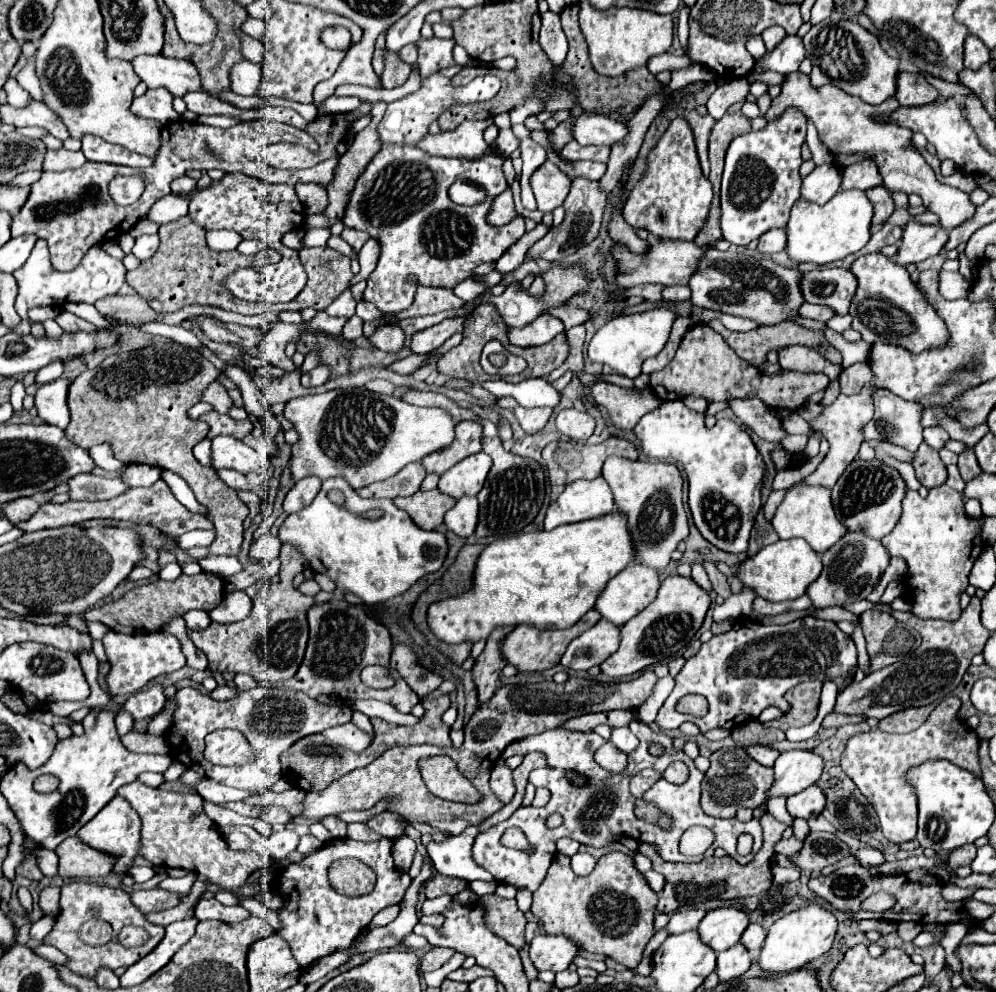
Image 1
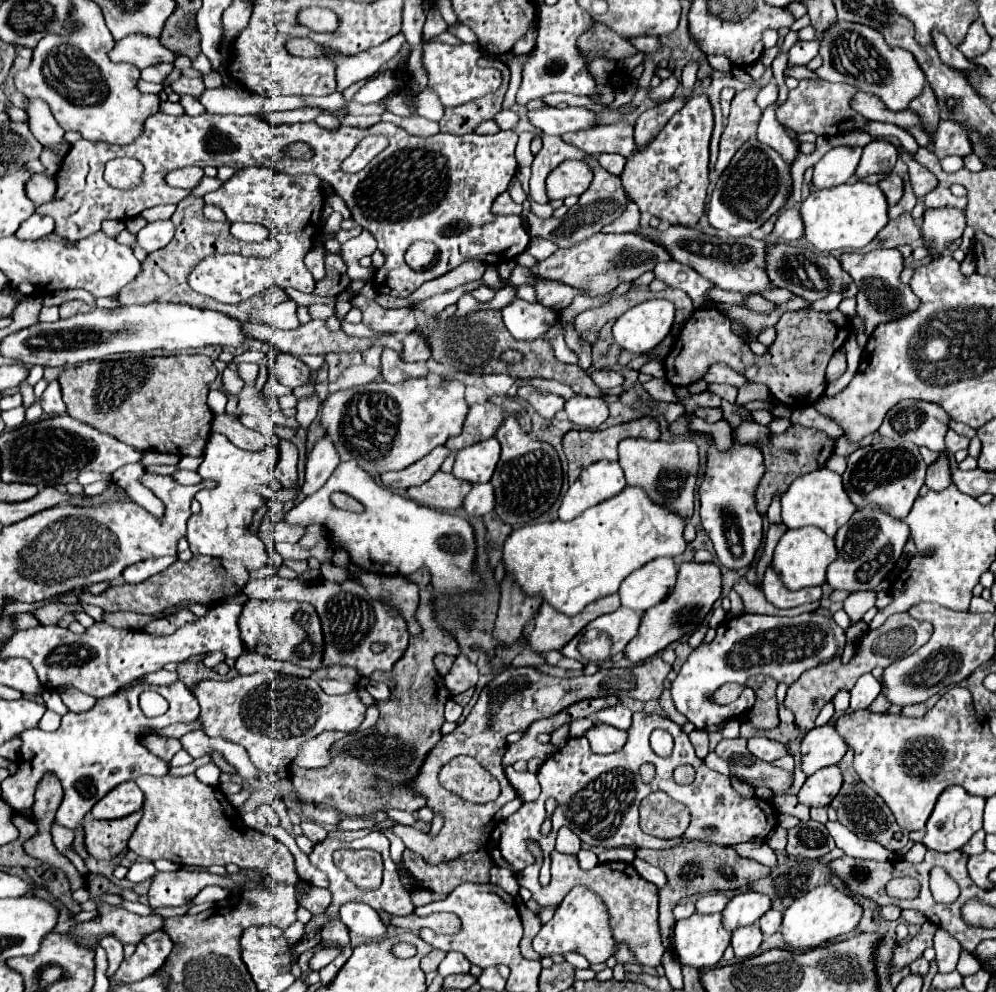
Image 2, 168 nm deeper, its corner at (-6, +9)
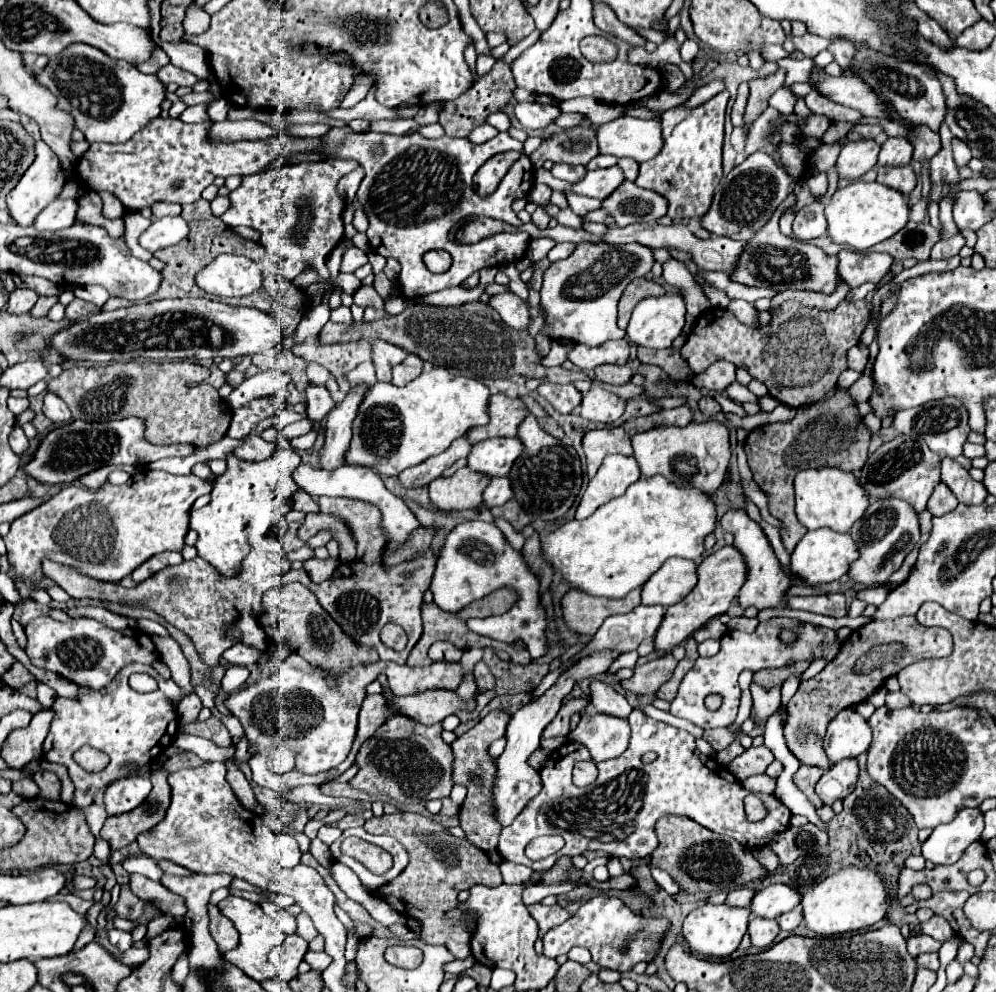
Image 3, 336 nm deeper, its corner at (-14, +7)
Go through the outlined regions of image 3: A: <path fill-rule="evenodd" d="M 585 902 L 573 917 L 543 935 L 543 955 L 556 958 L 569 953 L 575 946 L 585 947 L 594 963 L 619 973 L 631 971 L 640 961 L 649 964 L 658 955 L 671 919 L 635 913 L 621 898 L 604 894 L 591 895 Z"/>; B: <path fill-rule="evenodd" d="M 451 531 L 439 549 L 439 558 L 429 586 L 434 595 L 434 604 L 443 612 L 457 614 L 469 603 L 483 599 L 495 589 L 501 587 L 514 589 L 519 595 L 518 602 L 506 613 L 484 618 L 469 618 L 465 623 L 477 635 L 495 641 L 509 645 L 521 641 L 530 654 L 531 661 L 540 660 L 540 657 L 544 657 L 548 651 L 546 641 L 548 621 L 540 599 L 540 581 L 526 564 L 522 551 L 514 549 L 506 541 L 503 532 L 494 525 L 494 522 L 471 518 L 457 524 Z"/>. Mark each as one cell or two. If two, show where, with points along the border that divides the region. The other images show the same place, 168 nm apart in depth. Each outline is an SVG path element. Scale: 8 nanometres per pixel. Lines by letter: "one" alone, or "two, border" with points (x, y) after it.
A: one
B: one

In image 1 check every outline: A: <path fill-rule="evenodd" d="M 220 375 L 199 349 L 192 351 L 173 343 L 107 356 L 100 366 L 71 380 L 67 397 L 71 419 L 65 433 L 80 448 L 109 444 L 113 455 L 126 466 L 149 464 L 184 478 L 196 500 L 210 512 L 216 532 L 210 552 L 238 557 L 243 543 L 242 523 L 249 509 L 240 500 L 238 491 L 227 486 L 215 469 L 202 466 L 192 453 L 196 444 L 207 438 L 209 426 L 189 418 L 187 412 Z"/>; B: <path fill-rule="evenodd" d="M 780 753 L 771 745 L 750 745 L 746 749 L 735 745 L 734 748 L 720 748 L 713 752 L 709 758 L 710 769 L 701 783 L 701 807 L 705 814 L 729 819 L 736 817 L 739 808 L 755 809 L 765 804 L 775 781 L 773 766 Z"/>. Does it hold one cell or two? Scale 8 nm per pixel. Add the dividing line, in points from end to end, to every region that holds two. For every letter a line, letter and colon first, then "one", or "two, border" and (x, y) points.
A: one
B: two, border (746, 749), (745, 751), (761, 765), (772, 767)

